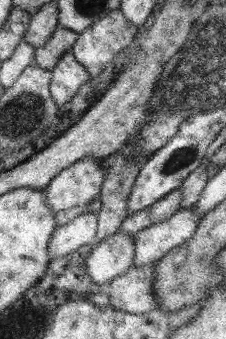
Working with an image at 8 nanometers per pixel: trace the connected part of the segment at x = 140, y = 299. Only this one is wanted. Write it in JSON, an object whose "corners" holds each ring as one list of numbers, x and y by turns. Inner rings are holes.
{"corners":[[156,263,136,267,118,275,105,287,109,305,114,309,133,314,145,314,160,309,156,299]]}

